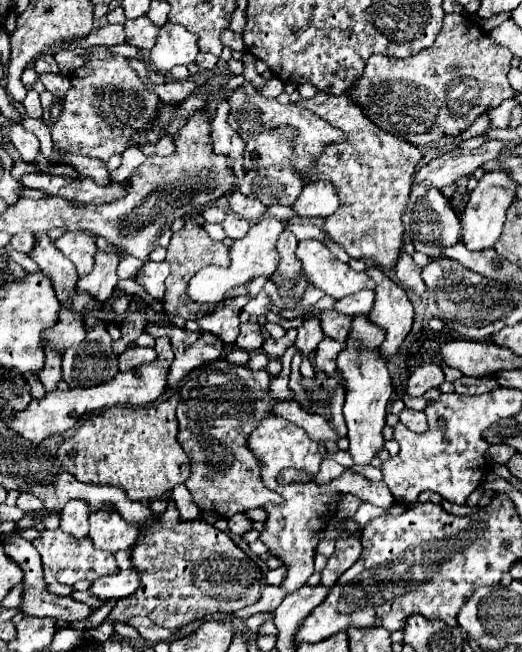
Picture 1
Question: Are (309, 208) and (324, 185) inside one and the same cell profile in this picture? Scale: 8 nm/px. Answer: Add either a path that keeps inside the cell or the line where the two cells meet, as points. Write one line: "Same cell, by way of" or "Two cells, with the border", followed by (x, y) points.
Same cell, by way of (320, 200)

